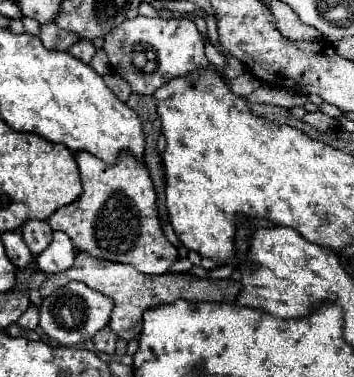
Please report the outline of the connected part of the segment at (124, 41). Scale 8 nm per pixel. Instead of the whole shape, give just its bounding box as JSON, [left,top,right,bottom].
[103,16,209,94]

